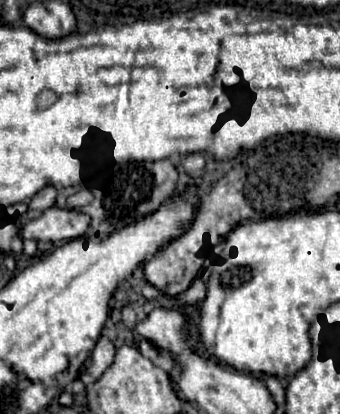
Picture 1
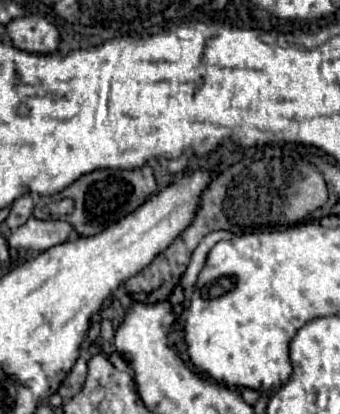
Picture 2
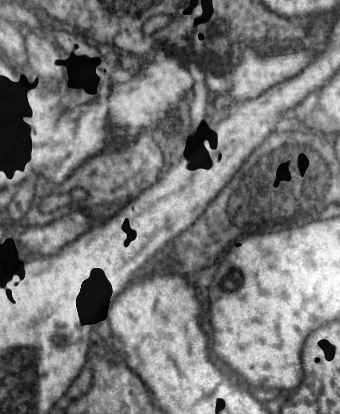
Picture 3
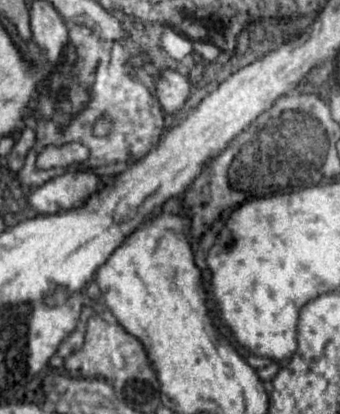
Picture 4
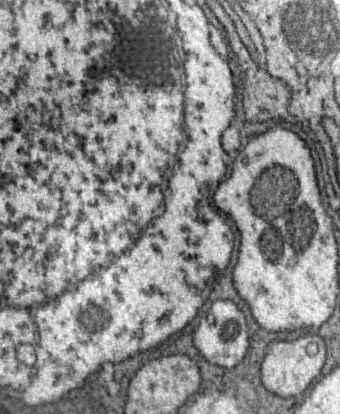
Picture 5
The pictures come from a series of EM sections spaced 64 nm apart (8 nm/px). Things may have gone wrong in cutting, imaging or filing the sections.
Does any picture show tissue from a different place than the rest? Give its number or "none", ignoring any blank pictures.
5

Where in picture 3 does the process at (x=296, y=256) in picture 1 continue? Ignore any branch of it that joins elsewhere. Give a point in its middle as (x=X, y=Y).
(x=287, y=284)

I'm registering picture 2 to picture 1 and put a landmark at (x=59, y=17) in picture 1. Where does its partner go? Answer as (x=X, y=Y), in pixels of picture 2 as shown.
(x=39, y=28)

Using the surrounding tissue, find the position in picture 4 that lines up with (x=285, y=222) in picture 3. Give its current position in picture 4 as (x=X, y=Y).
(x=281, y=190)

